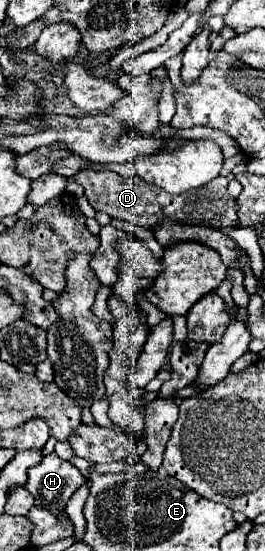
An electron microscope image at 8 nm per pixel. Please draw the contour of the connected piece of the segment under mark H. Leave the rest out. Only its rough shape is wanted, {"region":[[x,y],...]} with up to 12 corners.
{"region":[[55,453],[29,469],[35,505],[65,521],[69,497],[87,479]]}

